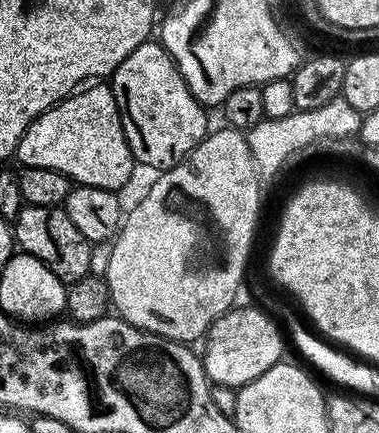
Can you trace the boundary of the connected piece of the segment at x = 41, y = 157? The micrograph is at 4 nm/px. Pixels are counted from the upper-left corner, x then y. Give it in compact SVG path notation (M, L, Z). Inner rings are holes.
M97 81L84 89L48 107L23 133L23 137L17 143L16 158L27 167L39 169L55 169L63 173L74 184L83 187L98 187L108 191L120 192L121 186L133 175L135 160L131 149L127 145L127 137L123 133L123 121L119 113L119 105L115 101L115 93L112 86L105 81Z

